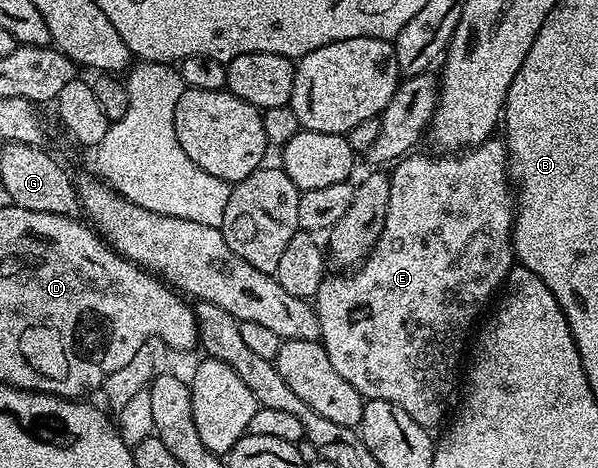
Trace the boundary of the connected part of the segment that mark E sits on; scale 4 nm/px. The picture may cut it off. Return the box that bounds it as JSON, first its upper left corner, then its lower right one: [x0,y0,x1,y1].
[315,137,515,432]

